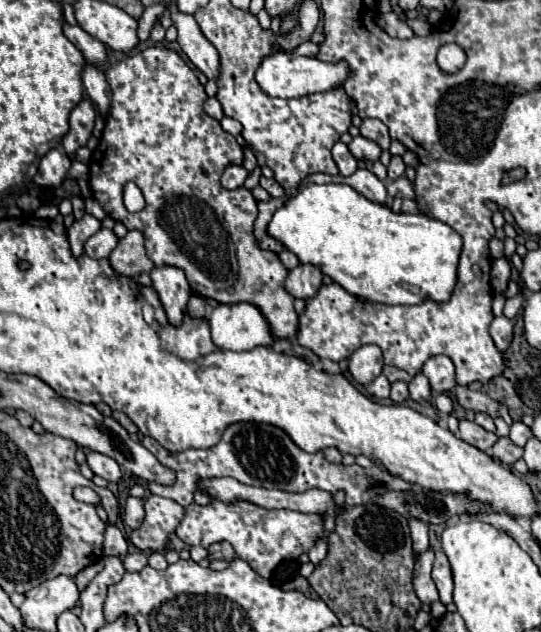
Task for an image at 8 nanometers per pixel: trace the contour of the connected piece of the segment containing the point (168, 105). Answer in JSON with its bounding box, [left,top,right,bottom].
[88,46,298,338]

